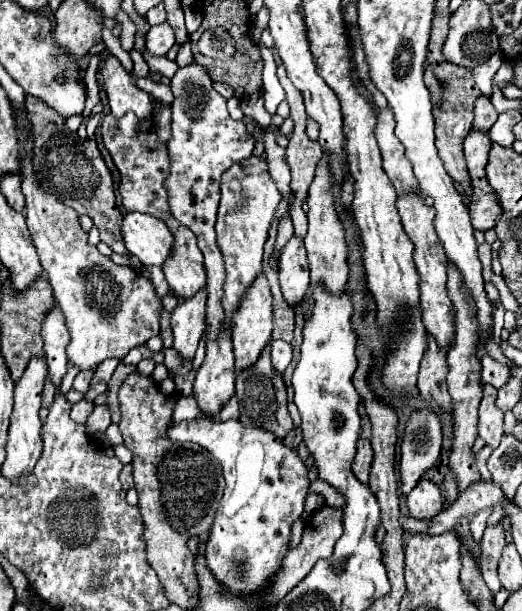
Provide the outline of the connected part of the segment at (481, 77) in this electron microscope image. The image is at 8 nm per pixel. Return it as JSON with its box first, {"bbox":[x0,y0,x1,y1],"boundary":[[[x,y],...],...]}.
{"bbox":[472,53,502,95],"boundary":[[[496,53],[494,57],[490,57],[488,61],[484,61],[482,65],[478,65],[478,67],[474,67],[472,69],[472,75],[474,75],[474,81],[476,81],[476,85],[480,87],[480,91],[484,93],[484,95],[492,95],[492,77],[494,77],[494,73],[498,71],[498,67],[502,65],[502,53]]]}

